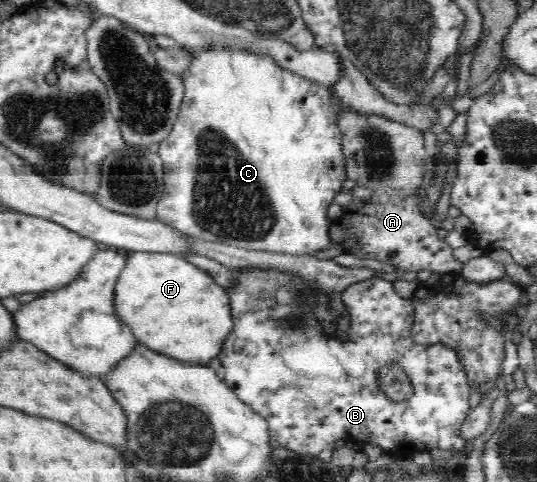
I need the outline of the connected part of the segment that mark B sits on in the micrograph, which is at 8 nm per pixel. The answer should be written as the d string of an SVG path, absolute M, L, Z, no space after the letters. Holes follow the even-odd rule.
M245 268L245 270L235 270L235 282L231 284L231 286L225 287L225 290L228 292L228 295L231 297L229 300L231 305L231 316L233 321L233 331L228 335L228 338L225 340L224 346L221 350L221 354L219 354L218 358L222 363L222 377L226 384L229 386L229 389L232 389L233 392L236 393L236 396L241 400L243 403L245 403L249 408L252 408L259 416L261 416L262 419L265 419L268 423L268 433L270 436L271 442L279 447L285 447L289 450L294 450L299 453L303 453L304 455L318 455L322 450L325 448L328 448L333 445L333 443L336 440L352 440L352 441L361 441L362 443L373 443L377 444L377 446L380 446L384 452L387 452L390 454L394 459L401 459L401 458L412 458L413 454L415 452L430 452L430 450L433 449L441 449L441 450L463 450L463 448L467 445L466 441L462 439L462 436L460 435L460 426L463 424L463 420L465 420L465 417L471 412L469 411L469 397L471 394L469 393L469 383L468 378L465 376L465 372L463 369L461 369L460 359L457 357L457 354L453 352L453 350L449 347L445 346L429 346L425 347L424 345L414 344L413 340L410 337L410 329L414 326L414 306L413 303L410 301L408 296L401 295L394 286L393 282L387 281L382 278L378 278L373 276L373 278L367 278L367 280L361 280L361 282L355 282L355 284L351 284L349 288L346 288L343 293L341 294L341 301L343 301L343 305L347 308L347 313L351 316L351 328L349 328L349 333L347 340L342 341L340 339L340 336L338 338L329 338L324 334L324 328L323 326L317 321L317 319L314 318L313 314L310 314L310 311L307 310L305 306L303 306L303 303L300 302L298 292L299 289L302 288L302 286L307 286L309 289L315 289L318 288L315 283L309 282L308 280L305 280L304 278L299 278L298 276L291 276L290 274L287 274L286 272L281 272L280 270L259 270L258 268ZM387 366L401 366L405 373L409 376L409 379L411 379L411 384L413 386L413 393L412 396L409 399L403 400L402 402L395 402L389 397L385 397L385 393L379 389L379 384L377 384L376 377L378 376L379 372L383 370L383 368L387 368Z

